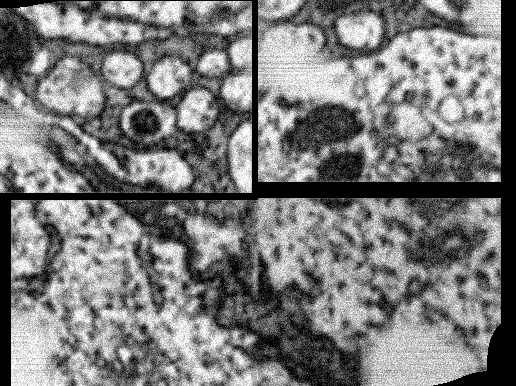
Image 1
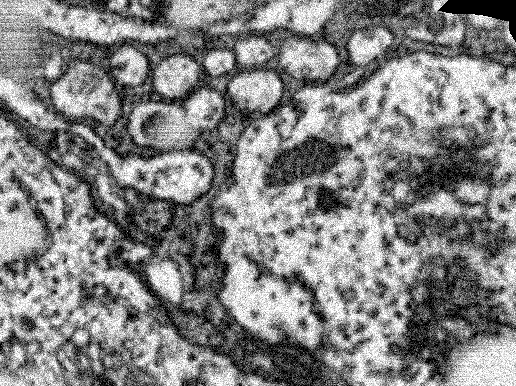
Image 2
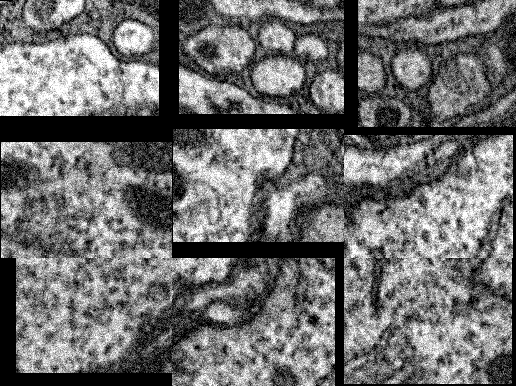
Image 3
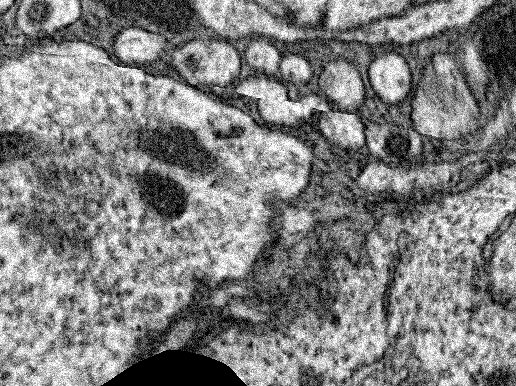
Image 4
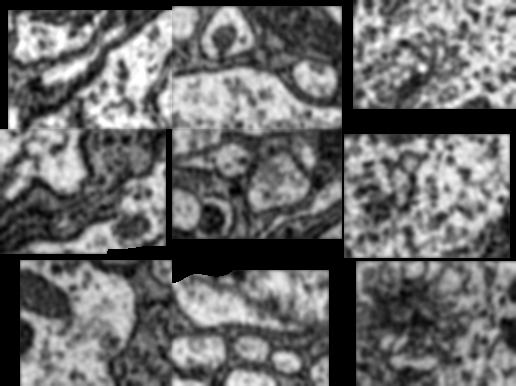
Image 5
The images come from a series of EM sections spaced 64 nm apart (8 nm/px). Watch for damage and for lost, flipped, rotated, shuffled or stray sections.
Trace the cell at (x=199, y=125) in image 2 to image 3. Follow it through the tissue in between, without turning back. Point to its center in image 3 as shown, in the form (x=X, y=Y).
(x=330, y=91)

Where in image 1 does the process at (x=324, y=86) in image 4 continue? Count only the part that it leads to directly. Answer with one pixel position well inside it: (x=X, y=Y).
(x=166, y=78)

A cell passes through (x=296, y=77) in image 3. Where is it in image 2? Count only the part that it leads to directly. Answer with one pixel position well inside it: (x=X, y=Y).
(x=257, y=91)

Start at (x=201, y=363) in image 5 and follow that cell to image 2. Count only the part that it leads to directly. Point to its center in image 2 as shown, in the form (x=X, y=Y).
(x=305, y=59)

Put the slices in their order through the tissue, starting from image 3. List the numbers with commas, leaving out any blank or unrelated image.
3, 4, 1, 5, 2

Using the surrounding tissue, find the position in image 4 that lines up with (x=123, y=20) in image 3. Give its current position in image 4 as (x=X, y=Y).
(x=124, y=28)

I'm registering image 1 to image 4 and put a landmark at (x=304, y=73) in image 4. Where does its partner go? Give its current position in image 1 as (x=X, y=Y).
(x=205, y=65)

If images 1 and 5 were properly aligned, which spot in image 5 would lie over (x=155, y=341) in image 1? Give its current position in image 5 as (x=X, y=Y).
(x=390, y=52)

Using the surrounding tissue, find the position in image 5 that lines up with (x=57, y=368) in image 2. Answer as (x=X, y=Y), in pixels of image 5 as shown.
(x=462, y=70)

